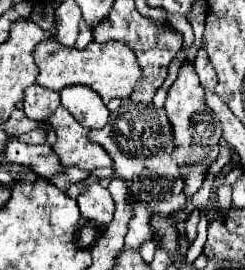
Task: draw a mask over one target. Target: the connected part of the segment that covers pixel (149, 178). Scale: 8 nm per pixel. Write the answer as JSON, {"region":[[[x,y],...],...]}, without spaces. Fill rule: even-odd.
{"region":[[[125,98],[117,112],[111,112],[109,122],[101,130],[91,130],[89,140],[101,144],[107,154],[113,158],[115,176],[125,178],[129,184],[129,200],[133,202],[133,218],[129,222],[129,232],[125,236],[125,248],[139,248],[143,242],[151,240],[149,216],[151,212],[175,214],[183,208],[185,196],[181,194],[183,182],[177,170],[177,164],[171,160],[171,124],[165,110],[155,108],[153,104],[135,104],[131,98]]]}

